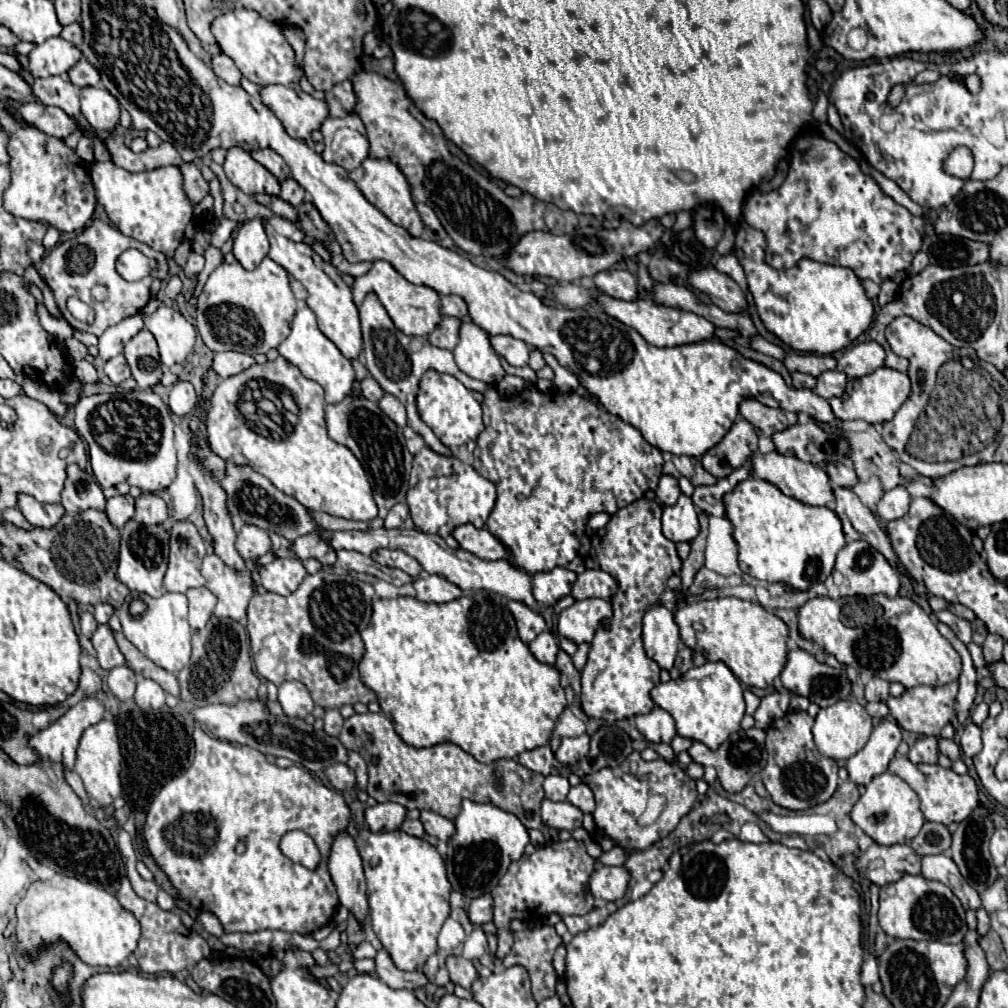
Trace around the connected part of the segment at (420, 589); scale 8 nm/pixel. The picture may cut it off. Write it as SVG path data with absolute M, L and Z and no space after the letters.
M424 574L420 578L416 578L414 582L414 590L416 590L416 598L422 600L422 602L450 602L458 596L462 596L462 590L440 578L440 576L434 576L434 574Z

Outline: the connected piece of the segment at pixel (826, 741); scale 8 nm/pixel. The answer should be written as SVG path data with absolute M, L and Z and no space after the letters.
M840 700L828 708L822 708L816 716L812 734L814 734L814 742L820 750L820 754L830 756L834 760L840 758L850 758L852 754L856 754L858 750L864 748L864 742L868 742L872 732L872 718L868 716L868 712L864 710L864 706L860 706L858 702L852 700Z

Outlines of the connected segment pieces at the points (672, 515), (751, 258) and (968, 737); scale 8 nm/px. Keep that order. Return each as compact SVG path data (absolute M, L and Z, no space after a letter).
M682 494L676 506L664 508L662 514L662 532L672 542L692 542L698 536L700 524L698 514L692 504L692 498Z
M742 222L736 230L732 254L746 272L748 288L762 324L784 344L800 352L832 354L852 344L870 326L874 306L852 270L820 264L810 258L802 258L788 270L776 270L764 262L764 250L764 234Z
M966 722L962 736L960 736L960 748L966 756L974 758L980 752L982 746L982 738L980 738L980 728L974 722Z

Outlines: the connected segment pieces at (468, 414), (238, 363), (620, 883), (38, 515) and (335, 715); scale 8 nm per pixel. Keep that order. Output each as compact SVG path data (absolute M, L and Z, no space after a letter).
M428 370L420 380L418 414L434 430L440 442L450 448L468 444L468 440L478 438L478 434L484 430L482 408L472 396L472 392L462 382L458 382L454 376L440 374L436 370Z
M216 352L214 360L212 360L212 370L220 376L220 378L230 378L240 374L242 370L250 368L254 364L254 358L248 354L240 354L240 352Z
M600 866L598 870L594 870L590 878L590 892L594 898L600 898L600 900L608 900L608 902L620 900L626 892L628 878L630 874L624 868Z
M20 494L18 496L18 506L20 512L24 514L24 518L28 522L32 522L34 526L40 528L52 528L56 526L56 522L60 522L60 518L64 516L64 508L58 504L40 504L30 496Z
M328 710L326 716L324 716L324 732L330 734L330 736L338 736L340 730L342 730L342 724L344 724L344 718L340 716L338 710Z

